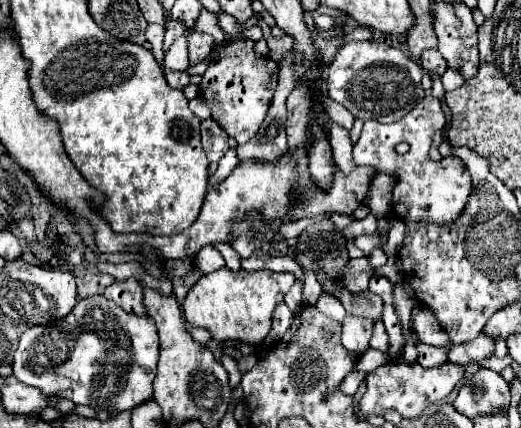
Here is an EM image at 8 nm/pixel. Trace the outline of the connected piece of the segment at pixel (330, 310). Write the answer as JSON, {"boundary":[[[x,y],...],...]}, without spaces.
{"boundary":[[[325,290],[319,294],[315,306],[317,306],[317,310],[321,310],[325,316],[329,316],[329,318],[333,318],[333,320],[337,320],[337,322],[343,322],[345,314],[347,314],[345,308],[343,308],[343,304],[341,304],[341,300],[339,300],[335,294],[329,294],[329,292],[325,292]]]}

